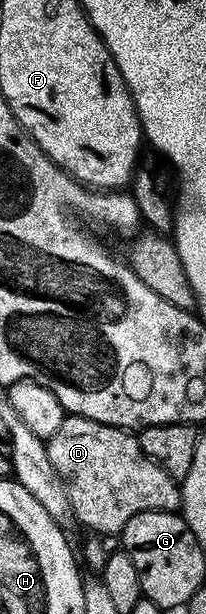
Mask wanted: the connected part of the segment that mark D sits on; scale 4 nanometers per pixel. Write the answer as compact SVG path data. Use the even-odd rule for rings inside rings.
M68 414L46 445L50 464L54 464L54 472L58 472L70 496L75 521L89 526L89 531L101 536L120 534L138 512L181 509L181 483L142 452L135 433L95 422L81 414Z

